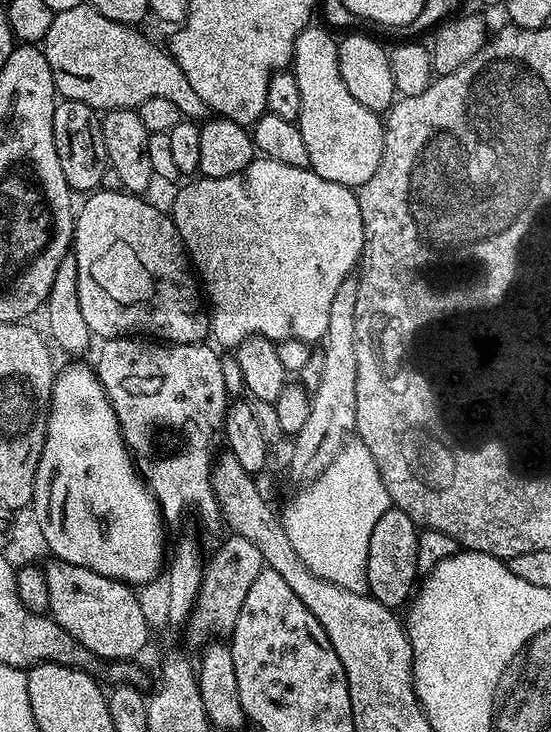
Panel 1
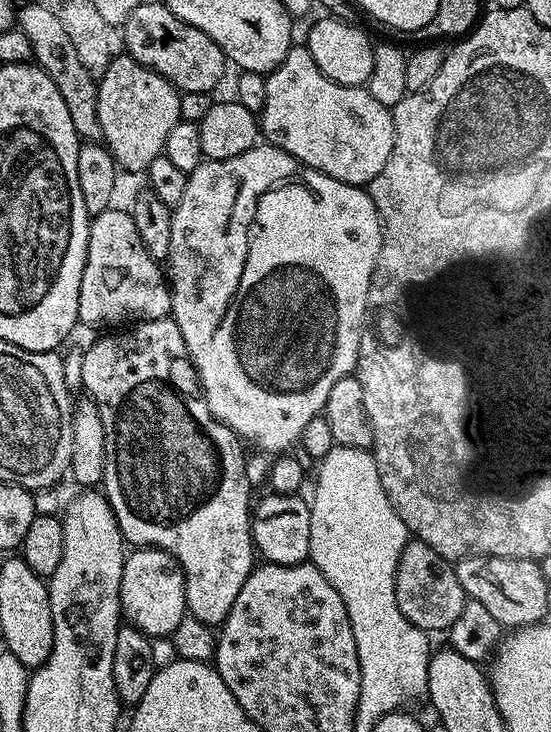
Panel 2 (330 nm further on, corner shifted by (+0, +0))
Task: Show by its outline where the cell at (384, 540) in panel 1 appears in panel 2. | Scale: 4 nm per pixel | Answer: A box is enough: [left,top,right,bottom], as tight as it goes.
[396,538,466,634]

